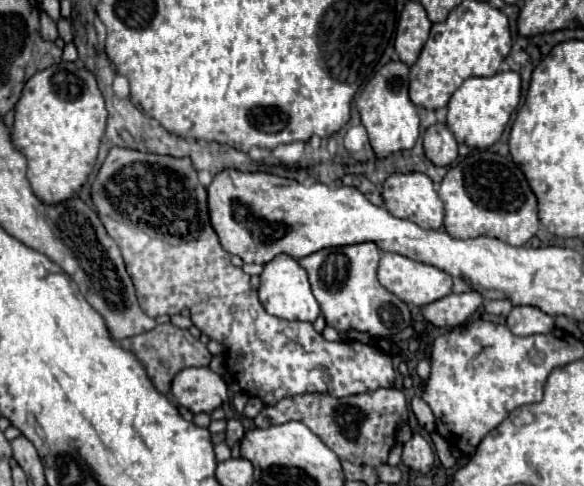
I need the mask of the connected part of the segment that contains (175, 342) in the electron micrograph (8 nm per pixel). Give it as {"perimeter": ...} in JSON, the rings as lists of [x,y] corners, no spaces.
{"perimeter":[[[165,323],[165,325],[157,325],[155,329],[135,335],[135,337],[127,337],[119,341],[123,349],[127,351],[135,351],[137,359],[145,365],[149,379],[153,381],[155,389],[163,395],[167,395],[171,391],[171,381],[173,377],[185,369],[185,367],[207,367],[211,361],[211,353],[207,351],[207,347],[195,339],[187,329],[179,329],[173,323]]]}

